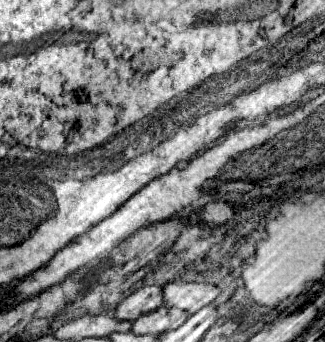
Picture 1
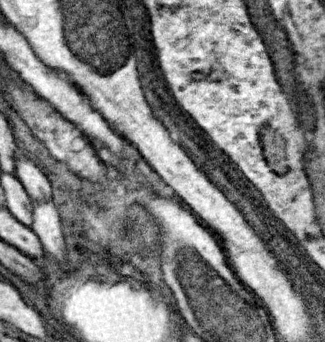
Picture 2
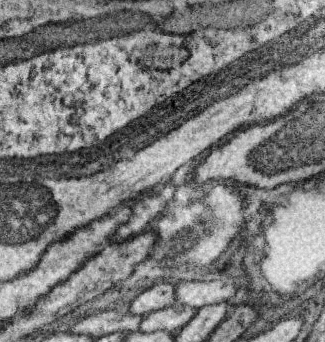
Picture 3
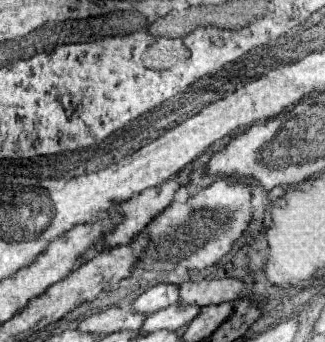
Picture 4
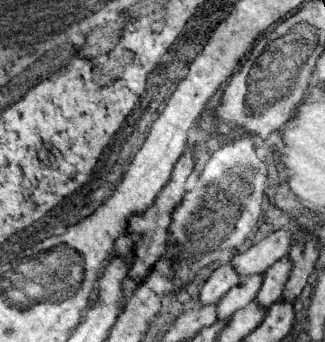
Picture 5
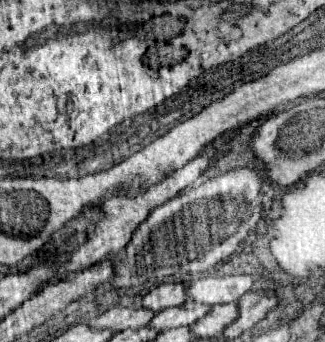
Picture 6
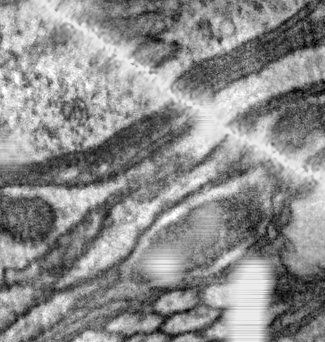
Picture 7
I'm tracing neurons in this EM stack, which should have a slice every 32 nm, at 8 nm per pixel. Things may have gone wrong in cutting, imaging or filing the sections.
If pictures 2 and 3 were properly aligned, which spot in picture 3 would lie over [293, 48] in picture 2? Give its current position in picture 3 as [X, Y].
[64, 21]

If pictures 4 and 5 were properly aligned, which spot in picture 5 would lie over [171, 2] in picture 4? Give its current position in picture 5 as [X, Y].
[93, 17]

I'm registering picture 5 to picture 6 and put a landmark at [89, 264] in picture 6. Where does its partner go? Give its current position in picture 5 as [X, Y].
[139, 287]

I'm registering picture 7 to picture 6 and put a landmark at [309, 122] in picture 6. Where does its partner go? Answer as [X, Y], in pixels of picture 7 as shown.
[301, 117]

